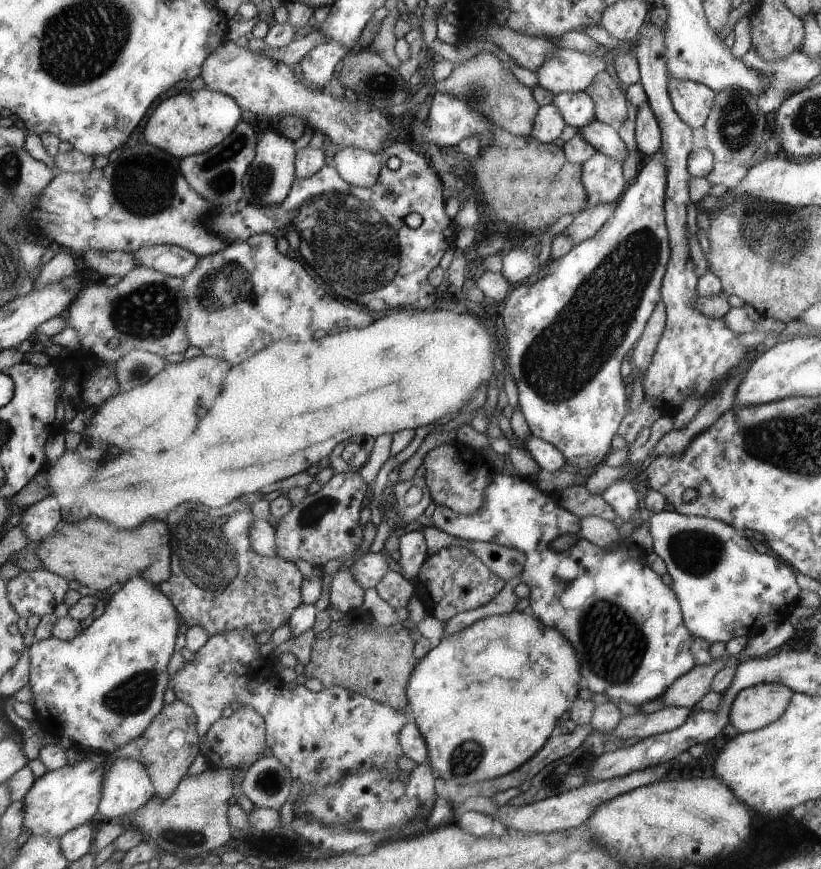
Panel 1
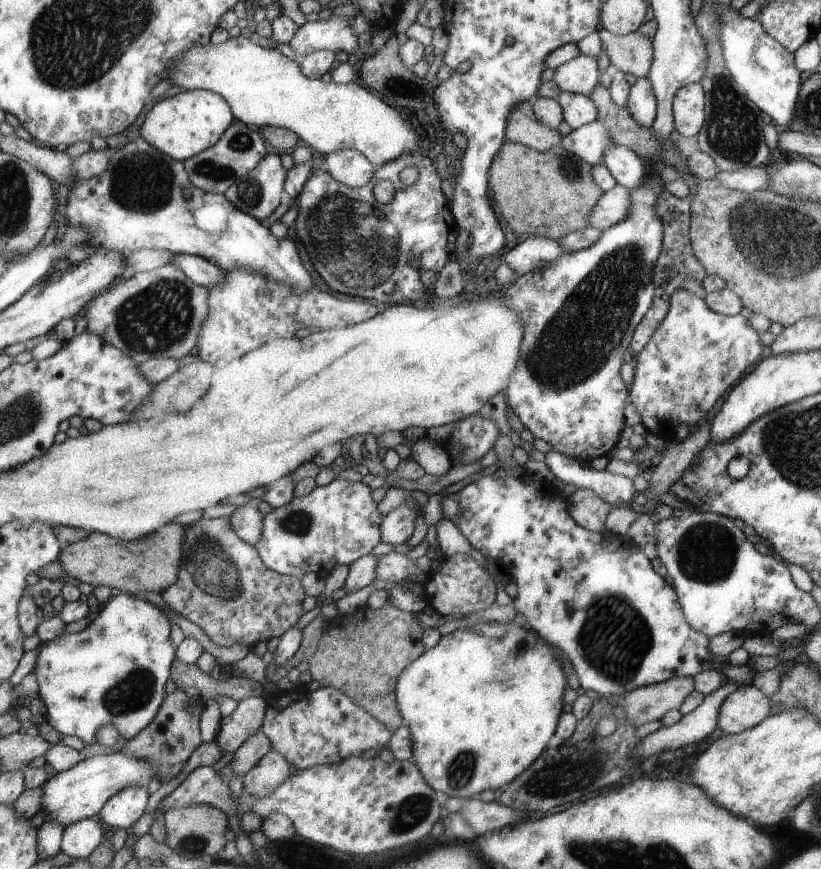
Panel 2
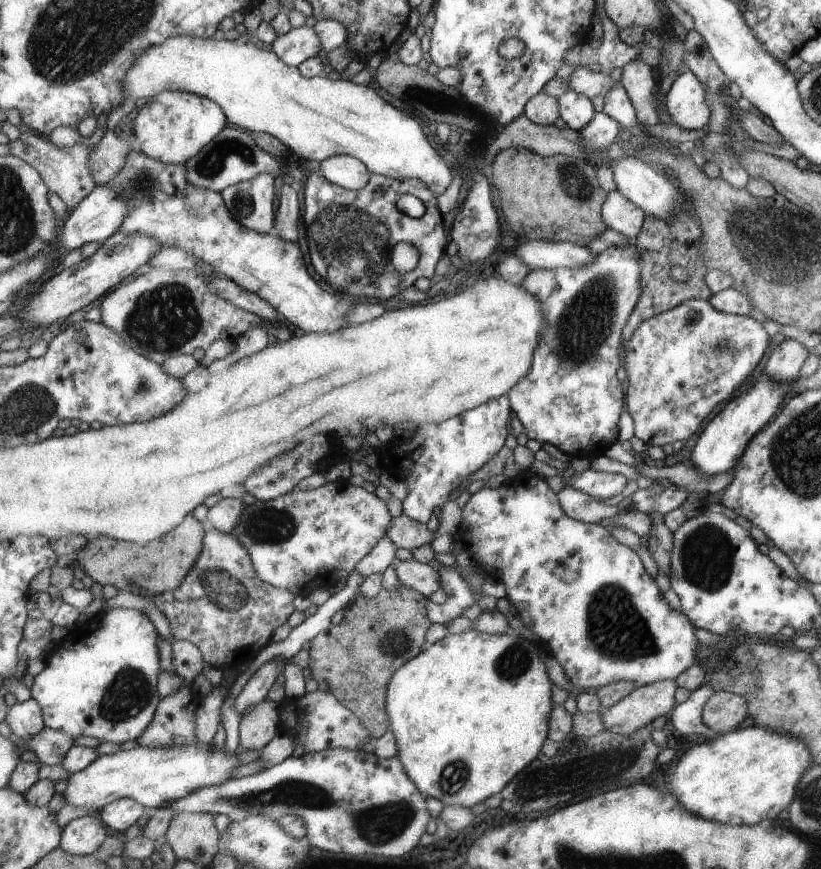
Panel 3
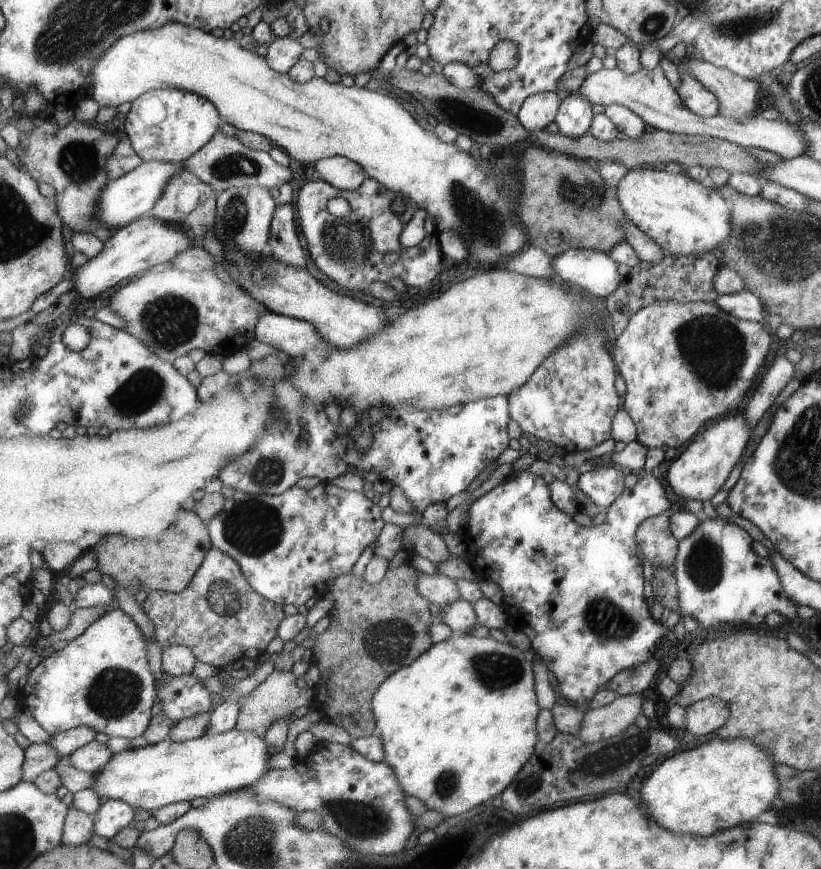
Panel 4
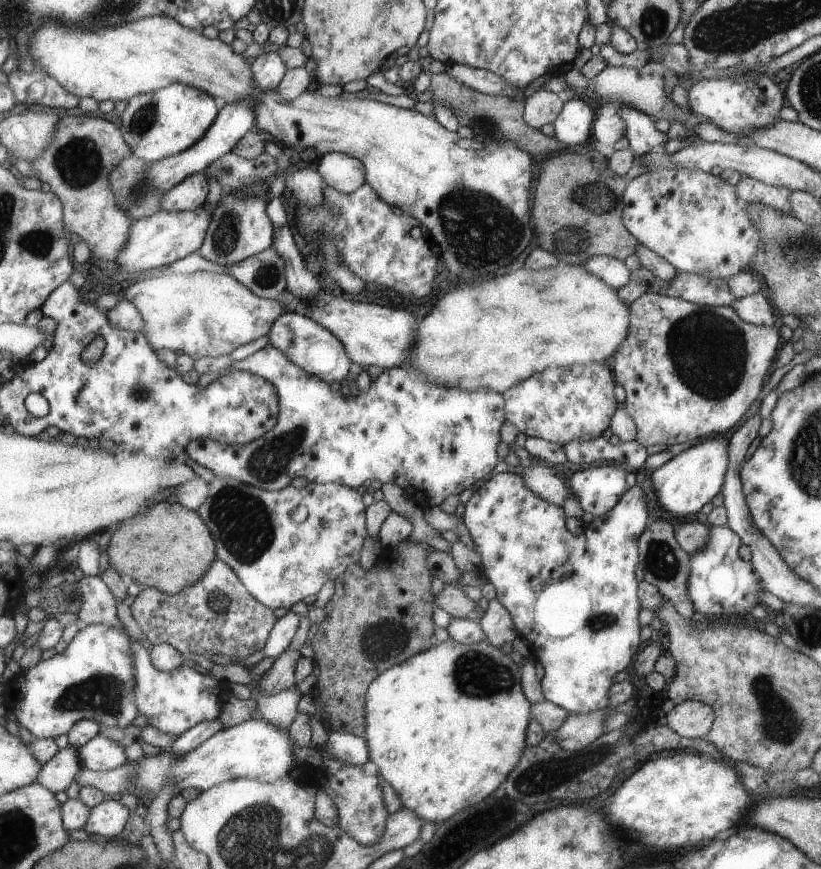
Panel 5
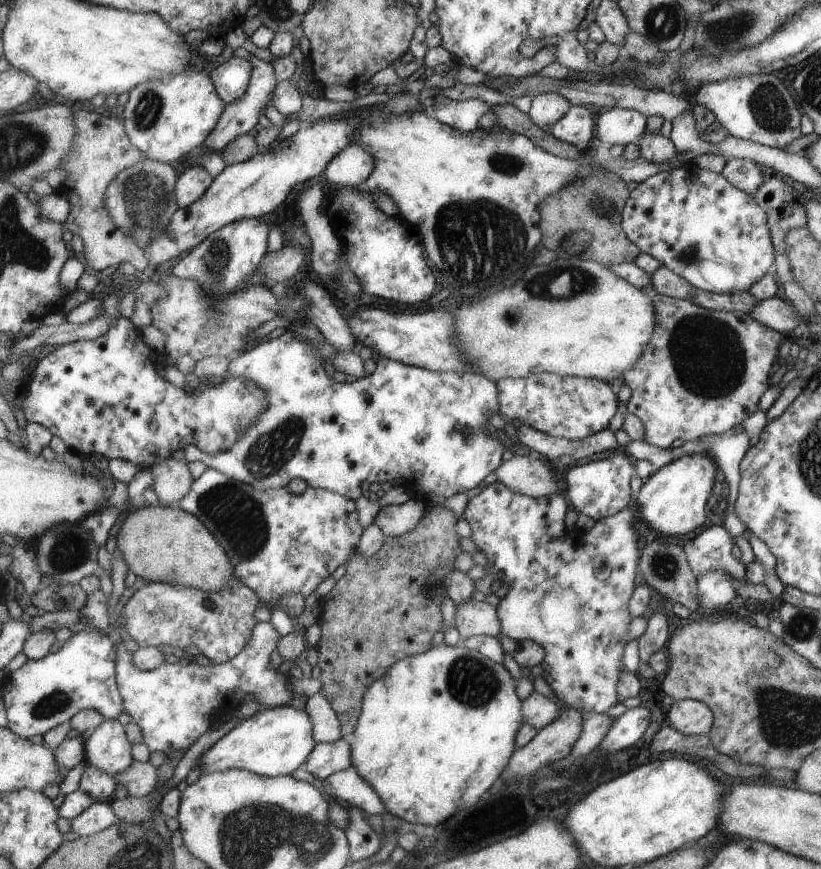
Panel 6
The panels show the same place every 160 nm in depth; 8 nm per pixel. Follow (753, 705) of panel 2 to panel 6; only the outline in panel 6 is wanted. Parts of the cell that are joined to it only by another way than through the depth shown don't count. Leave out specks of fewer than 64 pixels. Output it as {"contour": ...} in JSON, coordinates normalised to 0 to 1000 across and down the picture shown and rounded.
{"contour":[[[827,804],[819,807],[811,822],[811,834],[833,846],[861,846],[867,838],[867,816],[854,807]]]}

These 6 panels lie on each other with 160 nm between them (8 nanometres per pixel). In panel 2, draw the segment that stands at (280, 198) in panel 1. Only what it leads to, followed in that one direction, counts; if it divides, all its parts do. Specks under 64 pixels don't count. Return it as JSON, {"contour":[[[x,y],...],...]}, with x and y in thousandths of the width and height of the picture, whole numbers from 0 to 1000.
{"contour":[[[326,173],[308,194],[291,205],[270,224],[284,237],[306,247],[308,251],[324,252],[340,237],[340,228],[342,228],[342,222],[346,221],[345,207],[348,207],[348,205],[347,193],[342,191],[342,182],[337,177],[333,177],[330,173]]]}

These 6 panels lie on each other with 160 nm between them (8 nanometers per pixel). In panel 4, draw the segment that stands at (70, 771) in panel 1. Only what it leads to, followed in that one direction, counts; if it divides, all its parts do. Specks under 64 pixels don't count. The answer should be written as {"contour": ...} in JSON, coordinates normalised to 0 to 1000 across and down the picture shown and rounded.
{"contour":[[[284,838],[270,843],[247,845],[224,853],[196,853],[177,860],[140,867],[117,893],[113,908],[125,921],[145,919],[164,930],[188,936],[199,924],[230,923],[248,916],[259,918],[314,899],[325,886],[322,850]]]}

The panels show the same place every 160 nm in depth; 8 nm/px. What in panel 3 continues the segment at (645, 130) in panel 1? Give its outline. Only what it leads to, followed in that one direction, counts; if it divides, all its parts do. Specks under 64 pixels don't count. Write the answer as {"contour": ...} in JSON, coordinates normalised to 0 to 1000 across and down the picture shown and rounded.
{"contour":[[[778,67],[769,68],[761,76],[755,98],[761,102],[775,137],[787,146],[801,142],[799,104],[801,100],[795,78]]]}

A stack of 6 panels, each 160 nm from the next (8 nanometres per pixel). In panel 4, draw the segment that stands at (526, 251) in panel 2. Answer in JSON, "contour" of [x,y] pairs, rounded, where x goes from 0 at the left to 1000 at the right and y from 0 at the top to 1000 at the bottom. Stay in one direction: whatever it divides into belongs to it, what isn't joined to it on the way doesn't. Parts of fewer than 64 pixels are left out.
{"contour":[[[692,285],[687,291],[671,296],[676,320],[703,329],[724,342],[736,343],[752,329],[752,303],[747,301],[737,291],[720,287]]]}

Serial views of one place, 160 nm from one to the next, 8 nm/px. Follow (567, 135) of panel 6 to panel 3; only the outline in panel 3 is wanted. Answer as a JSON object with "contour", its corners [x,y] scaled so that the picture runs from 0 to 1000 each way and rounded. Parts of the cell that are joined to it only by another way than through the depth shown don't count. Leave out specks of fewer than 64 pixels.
{"contour":[[[691,104],[680,113],[681,133],[688,140],[689,147],[706,151],[724,135],[720,114],[700,105]]]}

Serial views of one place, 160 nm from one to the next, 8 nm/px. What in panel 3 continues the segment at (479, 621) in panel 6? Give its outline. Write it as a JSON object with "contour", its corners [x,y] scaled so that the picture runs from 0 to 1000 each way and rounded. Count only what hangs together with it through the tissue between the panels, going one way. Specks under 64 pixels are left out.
{"contour":[[[480,642],[476,651],[491,675],[508,680],[518,687],[537,675],[531,656],[525,655],[519,648],[512,648],[503,642],[493,644]]]}

